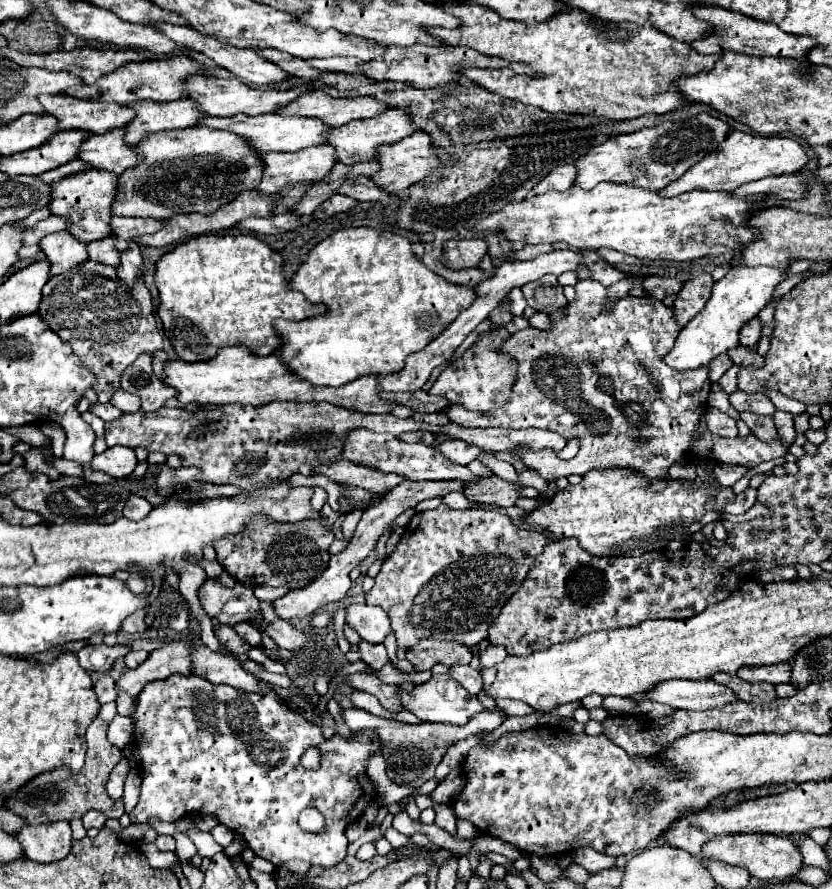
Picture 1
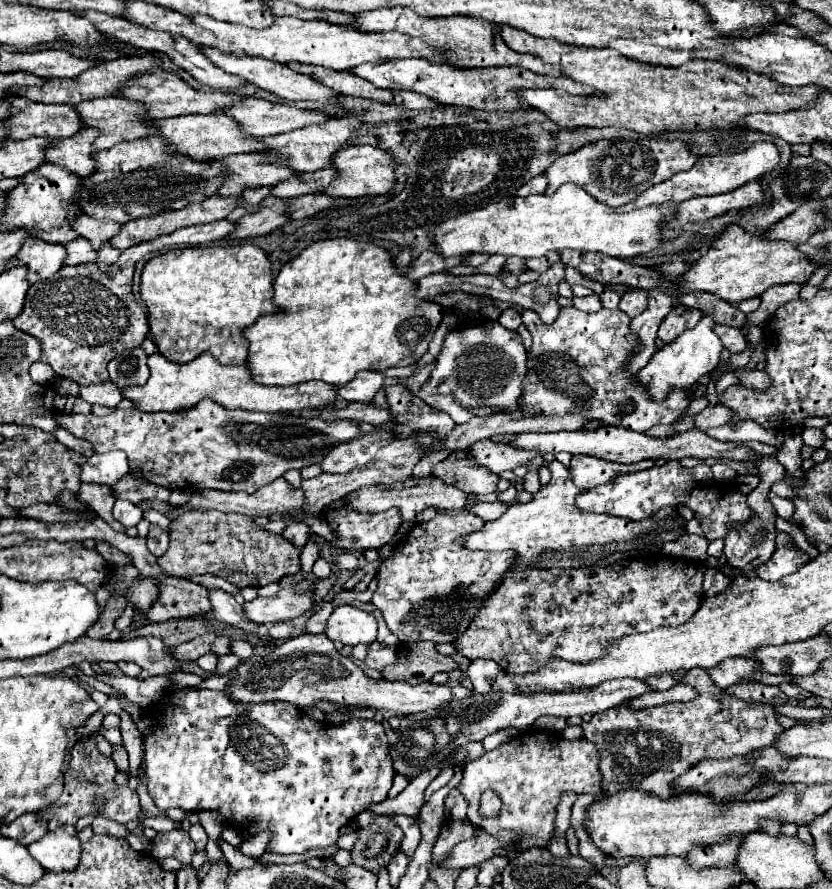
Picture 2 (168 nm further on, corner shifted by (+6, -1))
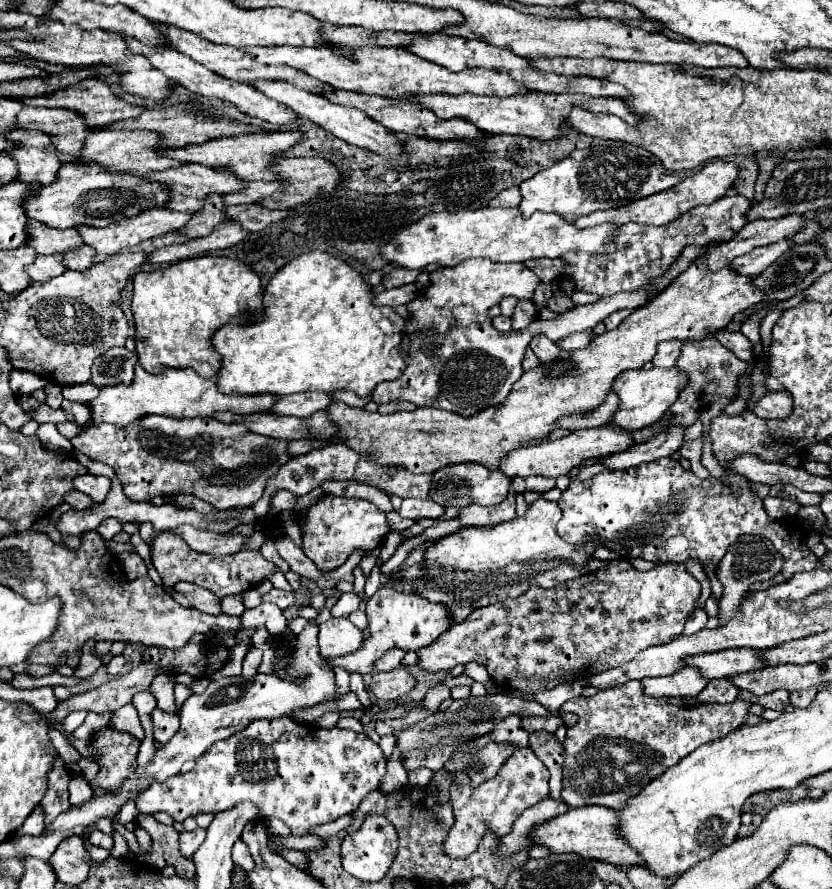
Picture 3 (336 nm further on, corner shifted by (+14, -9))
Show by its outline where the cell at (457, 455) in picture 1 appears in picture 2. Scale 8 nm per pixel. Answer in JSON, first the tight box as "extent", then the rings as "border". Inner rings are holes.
{"extent":[470,439,542,473],"border":[[[482,439],[470,447],[472,457],[488,467],[490,471],[502,473],[502,471],[514,471],[520,465],[530,463],[534,457],[542,457],[538,451],[520,451],[518,447],[494,443],[490,439]]]}

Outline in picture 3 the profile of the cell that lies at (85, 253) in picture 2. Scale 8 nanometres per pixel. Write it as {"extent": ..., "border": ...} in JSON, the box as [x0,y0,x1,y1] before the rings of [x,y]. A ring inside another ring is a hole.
{"extent":[28,253,64,281],"border":[[[52,253],[52,255],[38,255],[36,261],[32,263],[32,267],[28,267],[28,275],[32,275],[34,281],[50,281],[56,275],[64,273],[64,255],[60,253]]]}

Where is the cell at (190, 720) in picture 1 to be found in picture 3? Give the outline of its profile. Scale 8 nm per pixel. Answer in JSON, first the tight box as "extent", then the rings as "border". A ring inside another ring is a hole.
{"extent":[136,717,386,835],"border":[[[284,717],[284,719],[272,719],[272,721],[256,721],[256,723],[250,723],[244,731],[240,731],[240,733],[236,733],[236,735],[230,735],[228,739],[224,739],[224,741],[220,741],[220,743],[214,743],[208,751],[204,751],[204,753],[196,759],[196,767],[194,767],[192,771],[188,771],[188,773],[184,773],[184,775],[182,775],[182,773],[172,775],[168,781],[152,781],[150,787],[146,787],[146,789],[136,797],[136,805],[138,805],[138,811],[144,813],[144,815],[154,815],[154,813],[158,813],[158,811],[164,811],[164,813],[172,815],[176,821],[184,821],[184,819],[196,817],[196,815],[200,815],[200,813],[212,813],[212,815],[216,815],[216,813],[222,813],[222,811],[232,809],[234,805],[238,805],[238,803],[242,803],[242,801],[252,801],[252,803],[258,807],[258,811],[260,811],[260,819],[272,819],[272,817],[276,817],[276,819],[280,819],[280,821],[284,821],[284,823],[288,825],[288,829],[292,831],[292,835],[308,835],[314,827],[320,827],[322,823],[330,823],[330,821],[334,821],[334,819],[338,819],[338,817],[342,817],[342,815],[354,813],[354,811],[358,809],[358,805],[362,803],[362,799],[364,799],[368,793],[372,793],[372,791],[376,791],[376,789],[380,787],[380,781],[382,781],[384,773],[386,773],[386,757],[384,757],[380,745],[374,743],[366,733],[356,733],[356,731],[352,731],[352,729],[338,729],[338,727],[334,727],[334,729],[322,729],[322,727],[298,723],[298,721],[292,721],[292,719]]]}

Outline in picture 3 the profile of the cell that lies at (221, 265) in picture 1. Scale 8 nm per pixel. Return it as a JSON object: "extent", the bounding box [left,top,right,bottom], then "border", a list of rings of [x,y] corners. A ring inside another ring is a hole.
{"extent":[132,257,262,377],"border":[[[194,257],[172,263],[154,271],[140,271],[134,275],[132,315],[136,321],[136,353],[138,363],[148,373],[160,373],[168,367],[192,367],[202,377],[214,377],[220,371],[220,355],[212,345],[212,335],[238,313],[262,313],[262,285],[260,277],[242,261],[230,257]]]}

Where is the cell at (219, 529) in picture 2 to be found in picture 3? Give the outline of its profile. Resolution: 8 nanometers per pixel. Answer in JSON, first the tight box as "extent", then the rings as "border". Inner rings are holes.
{"extent":[152,531,280,597],"border":[[[162,531],[154,537],[152,563],[154,563],[156,571],[160,573],[164,585],[174,587],[180,581],[188,581],[188,583],[196,583],[196,585],[216,593],[218,597],[238,595],[248,589],[254,589],[260,585],[260,581],[268,579],[276,571],[280,571],[272,561],[264,559],[260,551],[240,551],[236,555],[204,555],[200,551],[190,549],[188,543],[174,531]]]}

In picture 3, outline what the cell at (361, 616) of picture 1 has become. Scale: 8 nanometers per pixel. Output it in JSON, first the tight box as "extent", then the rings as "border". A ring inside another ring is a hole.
{"extent":[318,617,364,659],"border":[[[332,617],[320,625],[318,641],[320,641],[320,653],[326,659],[334,659],[360,649],[364,643],[364,635],[348,619]]]}

